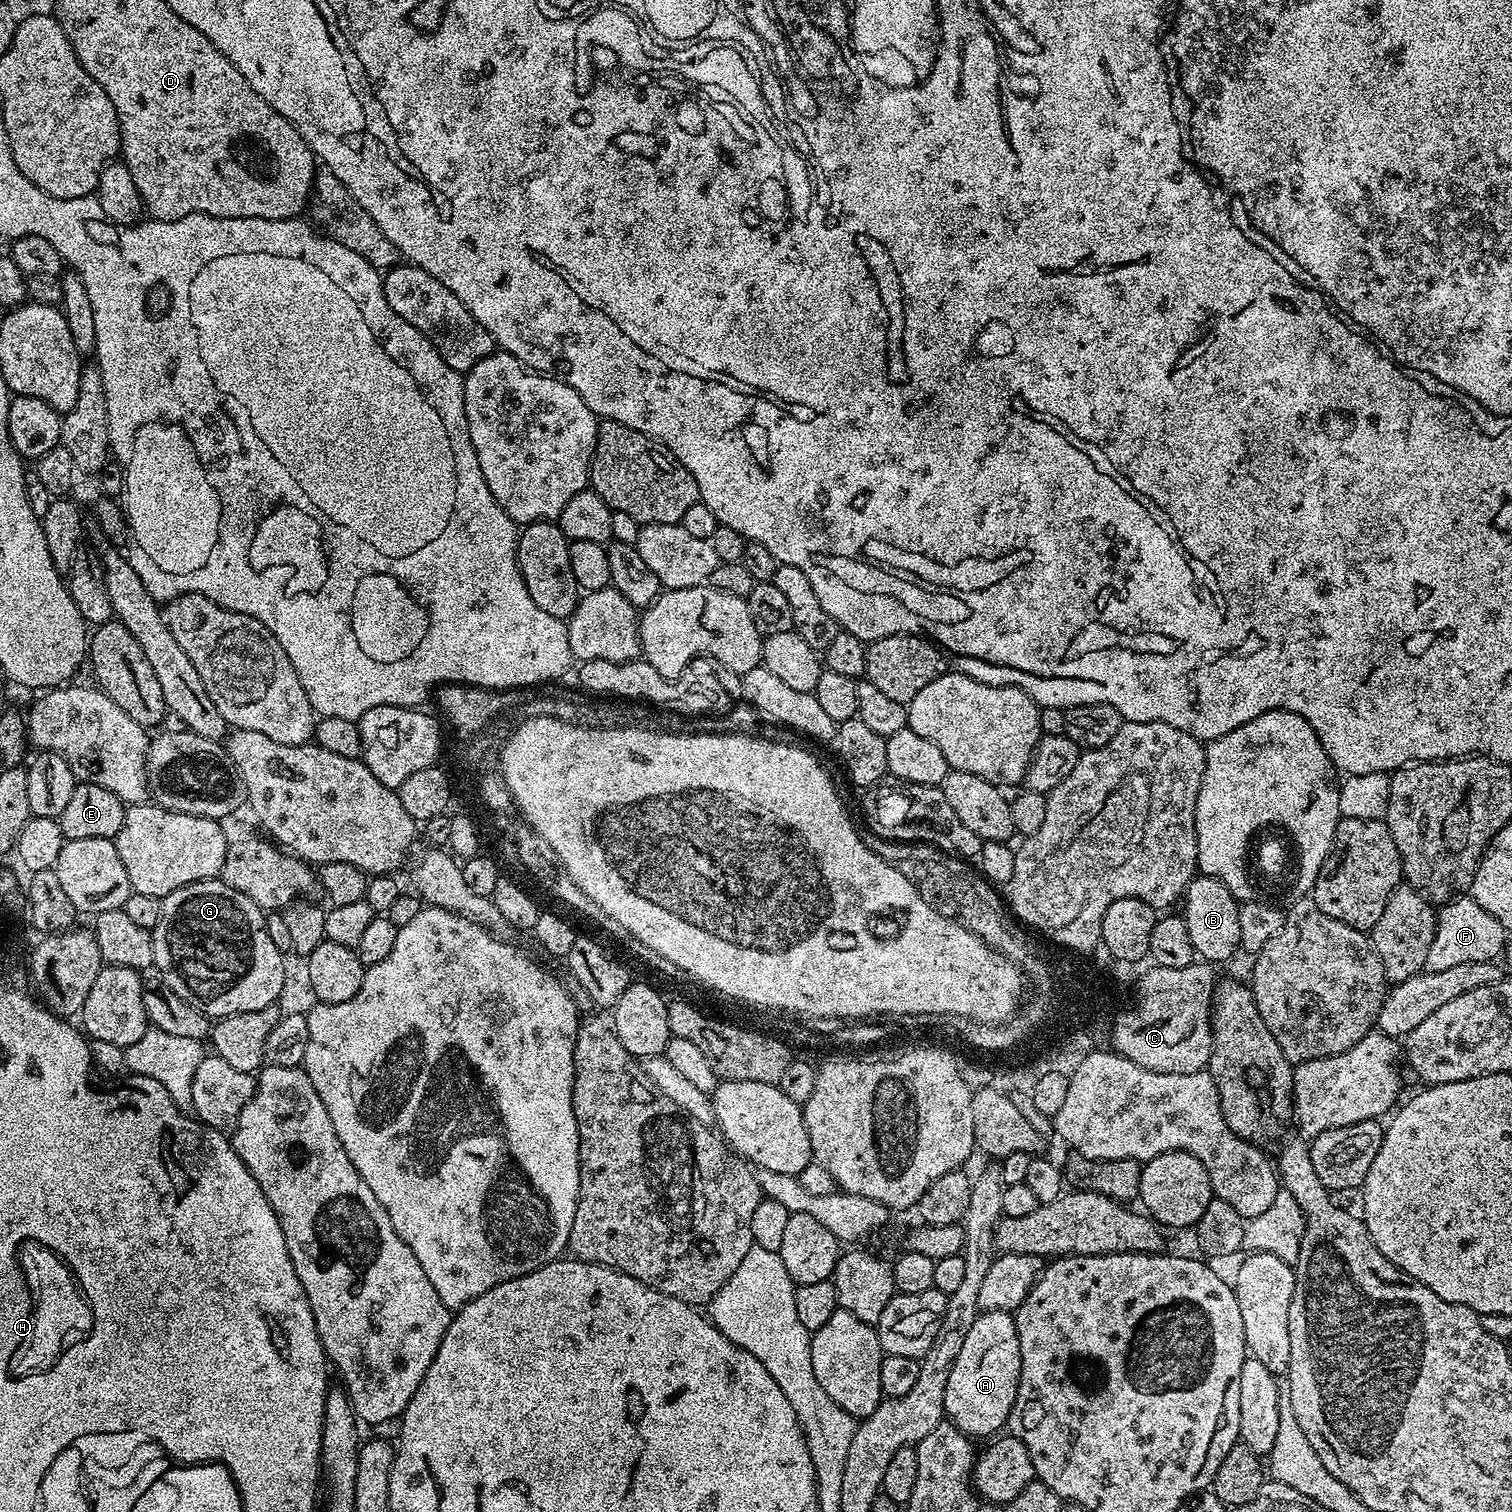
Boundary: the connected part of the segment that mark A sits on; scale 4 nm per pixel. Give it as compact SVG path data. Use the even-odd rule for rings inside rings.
M981 1311L976 1317L974 1326L970 1326L966 1334L966 1342L962 1342L962 1350L958 1350L958 1358L950 1370L950 1378L946 1382L945 1417L959 1432L966 1433L970 1438L995 1437L1008 1423L1008 1415L1014 1406L1014 1398L1018 1394L1019 1381L1020 1339L1016 1329L1015 1315L1012 1312Z

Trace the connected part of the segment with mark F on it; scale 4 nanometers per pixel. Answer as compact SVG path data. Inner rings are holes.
M1460 894L1447 901L1444 909L1436 912L1436 933L1434 942L1430 942L1430 954L1426 954L1425 969L1429 972L1453 969L1457 965L1465 965L1466 962L1486 962L1497 959L1503 950L1508 933L1497 918L1492 917L1468 894Z

